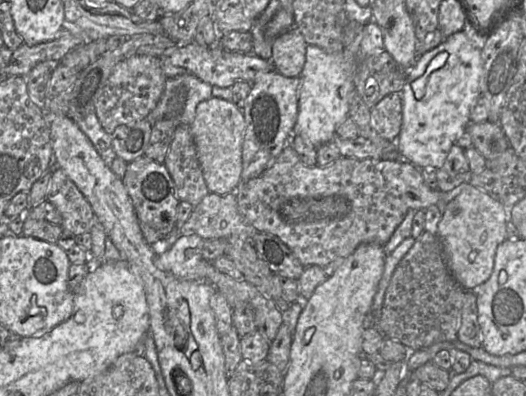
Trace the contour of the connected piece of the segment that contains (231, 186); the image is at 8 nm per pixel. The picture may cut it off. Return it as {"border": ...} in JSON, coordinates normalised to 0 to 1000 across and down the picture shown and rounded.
{"border":[[[403,245],[375,268],[361,331],[390,462],[399,487],[443,487],[460,460],[460,366],[466,333],[462,280],[443,258]]]}

